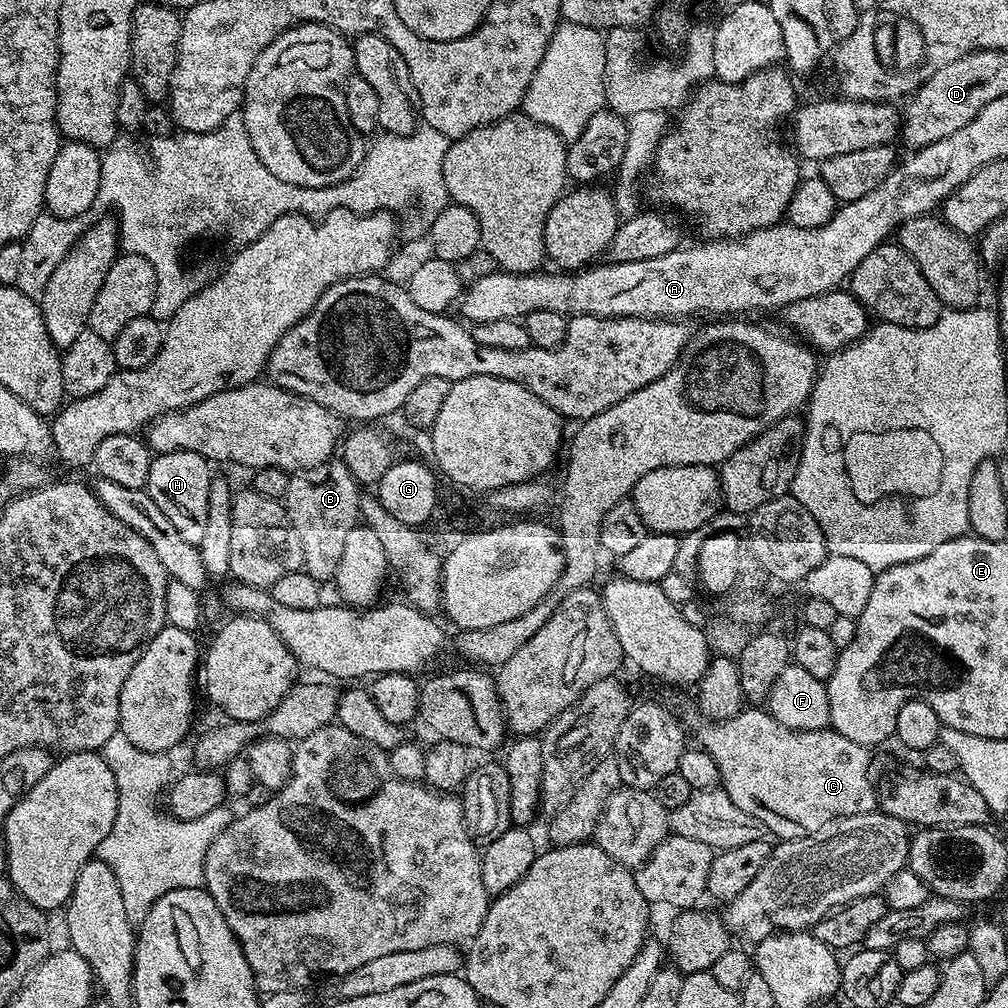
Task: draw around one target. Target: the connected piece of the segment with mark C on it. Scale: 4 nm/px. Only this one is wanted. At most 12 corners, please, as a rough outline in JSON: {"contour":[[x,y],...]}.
{"contour":[[760,706],[696,736],[780,840],[877,811],[865,745]]}

